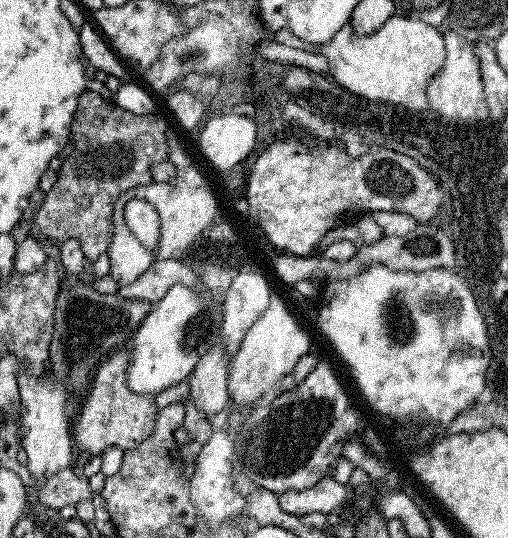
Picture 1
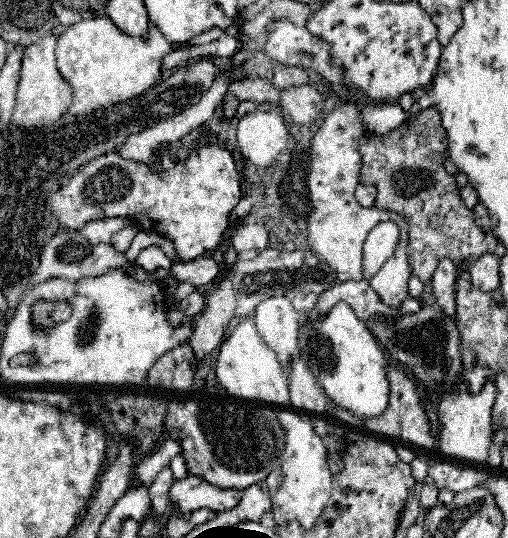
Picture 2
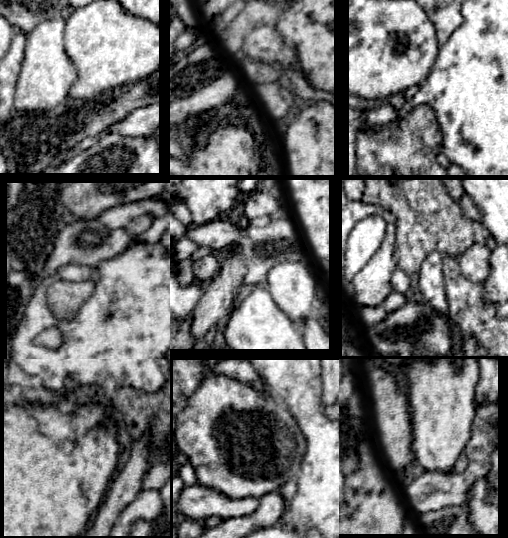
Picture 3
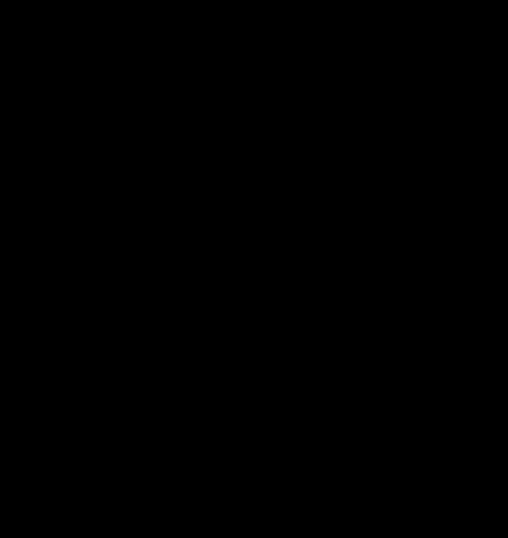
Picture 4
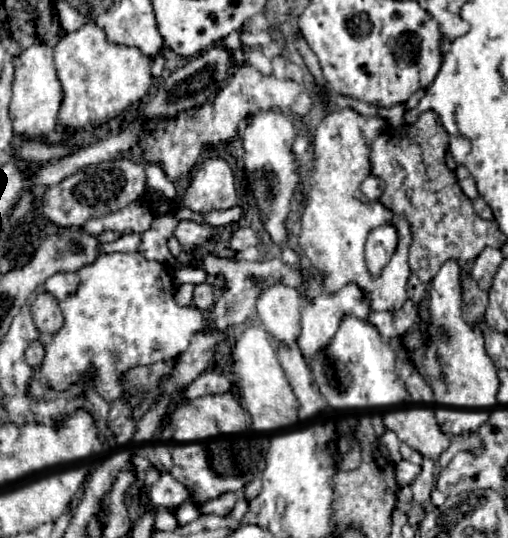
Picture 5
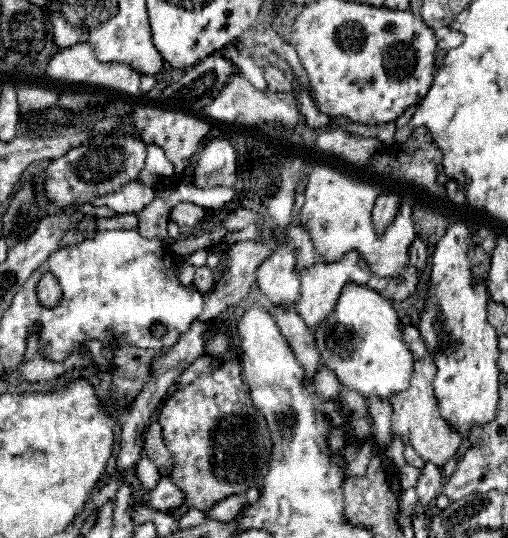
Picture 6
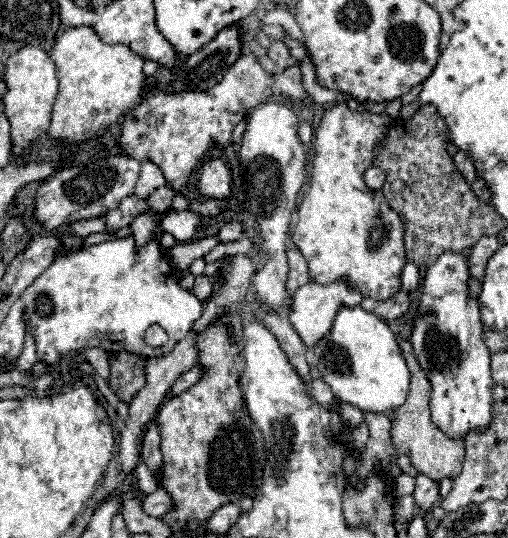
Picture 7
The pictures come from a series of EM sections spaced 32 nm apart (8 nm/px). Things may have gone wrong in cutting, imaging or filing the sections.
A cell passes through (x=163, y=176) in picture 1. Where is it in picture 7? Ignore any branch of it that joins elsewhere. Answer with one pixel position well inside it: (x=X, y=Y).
(x=375, y=178)

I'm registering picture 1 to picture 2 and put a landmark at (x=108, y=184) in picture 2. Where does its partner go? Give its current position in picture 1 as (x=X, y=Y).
(x=390, y=179)

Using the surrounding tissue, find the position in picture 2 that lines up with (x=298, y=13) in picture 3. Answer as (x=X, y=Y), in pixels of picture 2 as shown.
(x=323, y=13)

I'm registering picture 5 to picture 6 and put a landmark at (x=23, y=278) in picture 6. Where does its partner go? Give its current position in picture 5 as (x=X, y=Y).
(x=20, y=301)

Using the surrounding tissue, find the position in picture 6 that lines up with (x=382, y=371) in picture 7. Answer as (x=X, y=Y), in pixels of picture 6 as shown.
(x=387, y=355)

